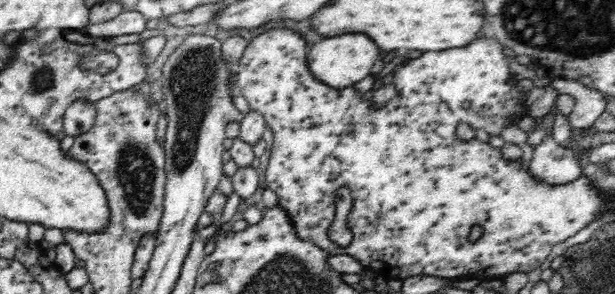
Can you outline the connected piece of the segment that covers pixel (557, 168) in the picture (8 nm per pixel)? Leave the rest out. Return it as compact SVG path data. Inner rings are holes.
M550 132L541 143L533 148L528 166L528 174L548 186L568 184L580 178L580 153L573 148L562 148L552 138Z

